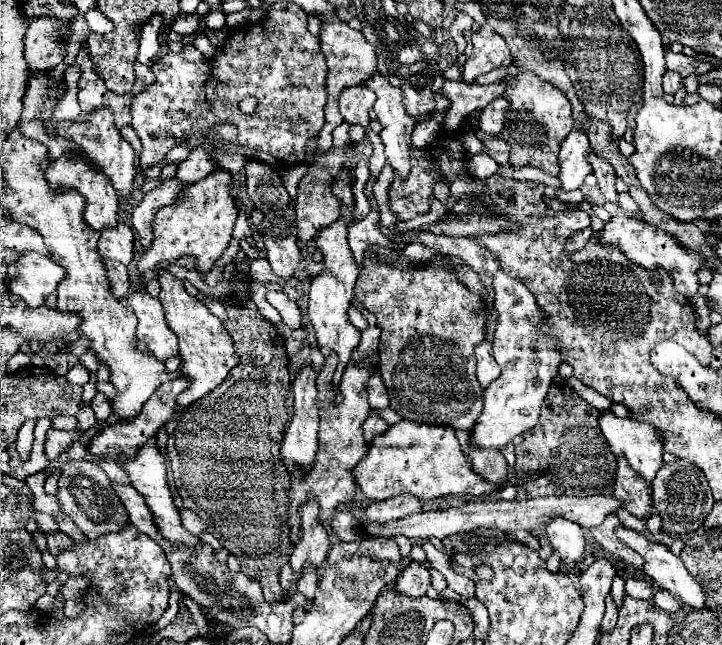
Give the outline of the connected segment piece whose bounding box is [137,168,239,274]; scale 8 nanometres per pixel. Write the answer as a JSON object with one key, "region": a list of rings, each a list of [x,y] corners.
{"region":[[[215,170],[205,180],[191,184],[179,194],[173,206],[163,206],[153,220],[153,244],[143,252],[137,262],[139,274],[155,268],[163,260],[175,260],[183,254],[197,256],[197,270],[201,274],[209,272],[215,260],[225,252],[231,240],[231,232],[237,220],[237,204],[233,198],[233,176],[229,170]]]}

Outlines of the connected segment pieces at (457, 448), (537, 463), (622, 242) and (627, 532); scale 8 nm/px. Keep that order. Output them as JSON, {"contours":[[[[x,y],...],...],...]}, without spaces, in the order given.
{"contours":[[[[405,418],[373,440],[373,452],[367,454],[365,462],[357,464],[355,480],[369,500],[387,500],[395,494],[413,494],[419,500],[449,494],[489,496],[499,490],[495,484],[473,474],[453,428],[421,424]]],[[[569,384],[551,386],[539,422],[527,430],[523,442],[515,446],[517,478],[525,480],[517,486],[517,500],[535,496],[613,496],[617,458],[599,434],[597,418],[597,408],[585,402]]],[[[625,212],[615,214],[609,222],[605,222],[603,230],[593,234],[597,238],[597,242],[601,246],[613,246],[619,248],[623,256],[627,256],[633,264],[645,268],[645,270],[657,270],[663,268],[669,272],[669,276],[673,278],[675,290],[681,292],[687,298],[693,298],[697,294],[699,282],[697,282],[697,270],[699,266],[699,258],[695,258],[695,254],[687,254],[687,250],[683,250],[679,246],[679,242],[675,242],[671,236],[663,234],[661,230],[655,230],[653,226],[647,226],[647,222],[637,220],[637,218],[627,218]]],[[[617,526],[617,528],[615,528],[615,536],[643,556],[643,560],[645,560],[643,570],[645,570],[647,576],[651,576],[651,578],[655,580],[655,584],[657,584],[659,588],[667,590],[669,594],[673,594],[677,600],[681,600],[683,604],[687,604],[687,606],[691,606],[691,608],[705,608],[705,596],[703,596],[703,592],[701,592],[699,582],[687,572],[687,568],[685,568],[685,564],[681,562],[681,558],[675,556],[665,544],[653,542],[653,540],[649,540],[643,532],[637,532],[637,530],[627,528],[627,526]]]]}

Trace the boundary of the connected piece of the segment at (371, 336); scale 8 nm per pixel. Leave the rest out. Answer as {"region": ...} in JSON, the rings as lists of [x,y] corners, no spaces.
{"region":[[[354,296],[351,299],[351,305],[356,307],[366,317],[368,326],[365,330],[361,331],[361,338],[359,346],[355,348],[355,354],[351,356],[353,360],[361,360],[361,358],[369,358],[371,362],[377,362],[377,346],[379,346],[379,338],[381,328],[378,327],[376,317],[369,313],[362,305],[358,304]]]}

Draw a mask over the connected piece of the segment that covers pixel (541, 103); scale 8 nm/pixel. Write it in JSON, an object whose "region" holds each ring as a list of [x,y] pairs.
{"region":[[[519,72],[513,74],[513,78],[511,90],[507,90],[511,110],[507,112],[507,126],[501,134],[501,138],[511,144],[511,162],[515,166],[537,166],[545,174],[559,176],[559,146],[573,130],[571,104],[561,90],[531,72]]]}

